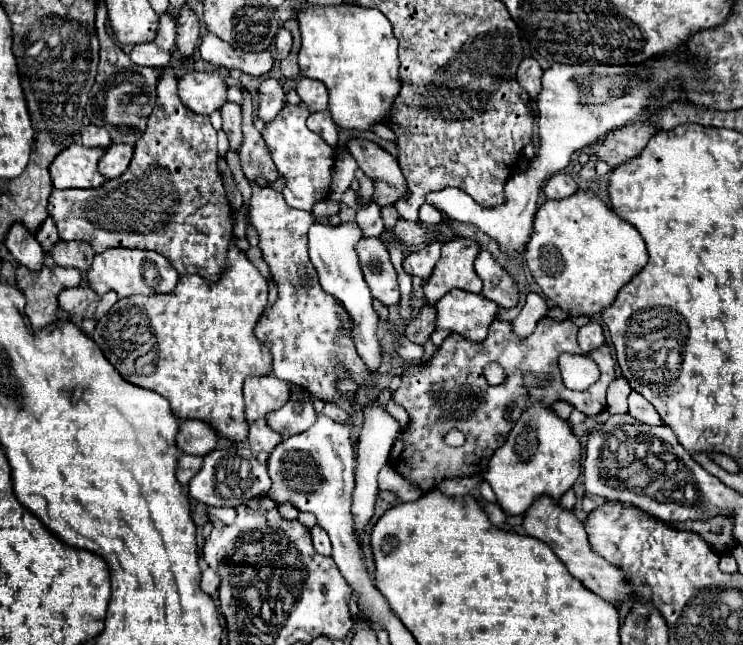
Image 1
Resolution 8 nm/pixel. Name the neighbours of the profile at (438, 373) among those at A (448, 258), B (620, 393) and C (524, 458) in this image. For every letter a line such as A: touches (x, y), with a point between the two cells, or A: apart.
A: apart
B: touches (606, 393)
C: touches (510, 431)

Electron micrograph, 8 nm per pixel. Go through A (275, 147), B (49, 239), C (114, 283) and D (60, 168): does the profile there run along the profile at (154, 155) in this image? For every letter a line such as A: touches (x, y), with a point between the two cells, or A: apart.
A: apart
B: touches (55, 227)
C: touches (144, 249)
D: touches (81, 188)

